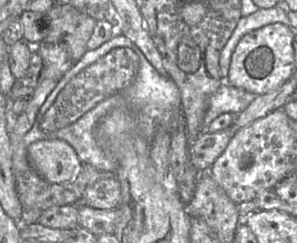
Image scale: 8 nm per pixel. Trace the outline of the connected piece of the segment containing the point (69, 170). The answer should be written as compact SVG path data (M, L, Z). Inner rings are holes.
M43 139L28 146L32 168L46 181L61 184L75 179L82 162L75 149L61 139Z

